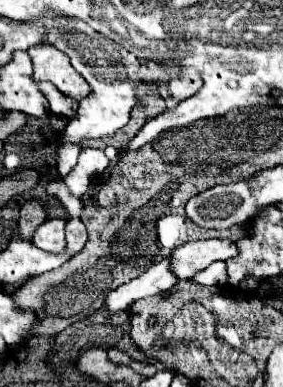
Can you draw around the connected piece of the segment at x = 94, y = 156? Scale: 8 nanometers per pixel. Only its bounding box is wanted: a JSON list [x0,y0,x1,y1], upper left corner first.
[65,147,109,199]

